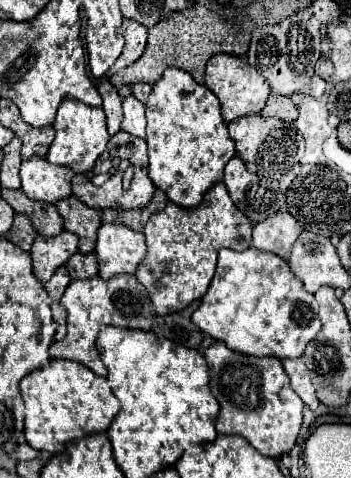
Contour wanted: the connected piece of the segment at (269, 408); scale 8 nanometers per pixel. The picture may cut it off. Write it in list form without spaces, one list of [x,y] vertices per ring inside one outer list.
[[[213,342],[203,350],[211,374],[211,392],[217,398],[221,412],[217,418],[219,434],[243,436],[263,456],[281,458],[295,446],[303,424],[303,406],[293,392],[289,378],[277,358],[253,358],[229,350],[223,342]]]

